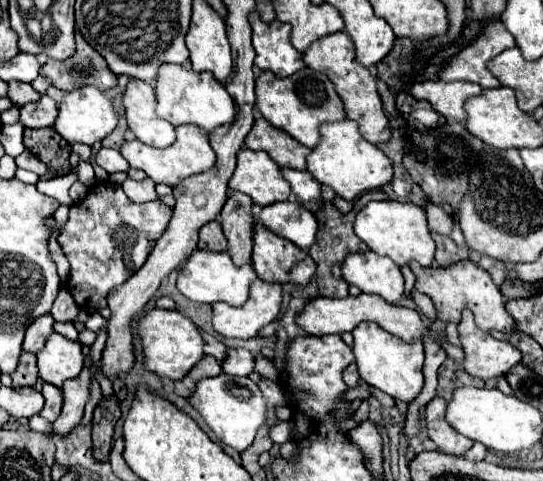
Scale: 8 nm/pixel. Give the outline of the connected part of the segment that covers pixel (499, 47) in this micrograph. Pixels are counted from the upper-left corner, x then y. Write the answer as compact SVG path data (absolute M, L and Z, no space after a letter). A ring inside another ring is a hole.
M494 20L484 26L484 32L476 44L468 44L464 52L458 52L448 60L448 66L440 72L440 80L464 80L480 84L482 88L500 88L498 78L488 70L488 60L504 52L508 46L516 46L514 36L500 20Z

